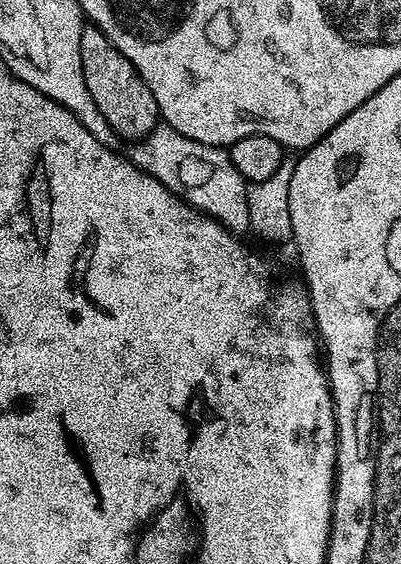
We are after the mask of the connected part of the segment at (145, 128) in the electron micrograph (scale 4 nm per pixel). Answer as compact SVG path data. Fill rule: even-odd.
M85 25L82 32L82 76L86 76L86 89L90 91L90 96L94 104L98 104L98 112L110 124L113 135L120 138L136 138L143 140L148 137L148 133L155 130L161 121L160 109L154 100L154 92L146 88L142 76L134 68L114 44L97 26Z

